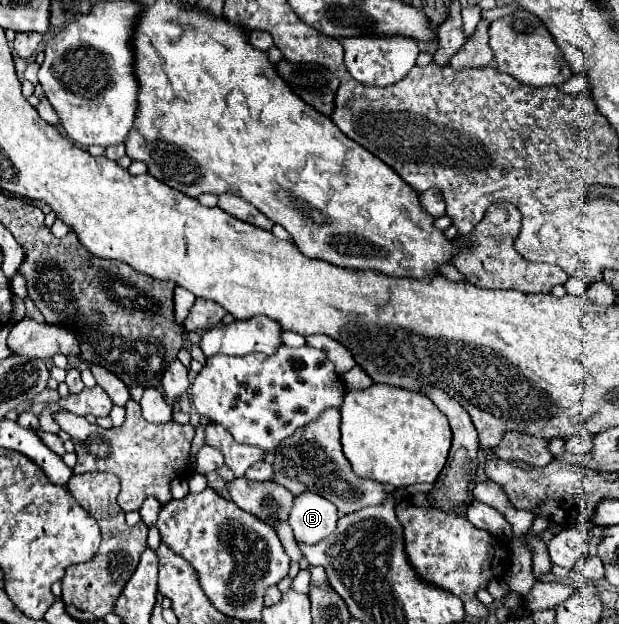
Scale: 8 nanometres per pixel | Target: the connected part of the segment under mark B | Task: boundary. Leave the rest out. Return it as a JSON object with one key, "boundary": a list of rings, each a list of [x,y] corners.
{"boundary":[[[302,493],[294,499],[288,525],[298,543],[316,545],[336,529],[336,507],[316,493]]]}

